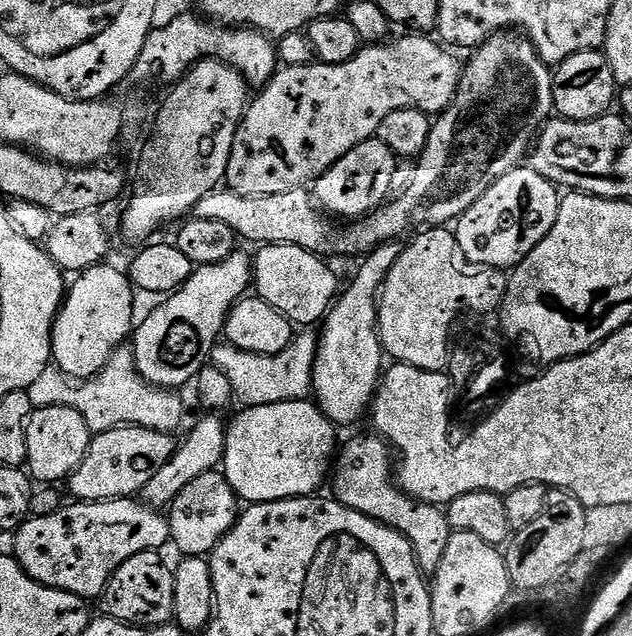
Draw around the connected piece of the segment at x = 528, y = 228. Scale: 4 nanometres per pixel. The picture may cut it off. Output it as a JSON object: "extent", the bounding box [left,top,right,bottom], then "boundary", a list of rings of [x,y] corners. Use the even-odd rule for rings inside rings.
{"extent":[456,165,560,269],"boundary":[[[529,165],[509,171],[472,209],[456,221],[458,244],[471,263],[483,267],[513,269],[525,261],[528,253],[548,237],[558,216],[560,191]]]}

